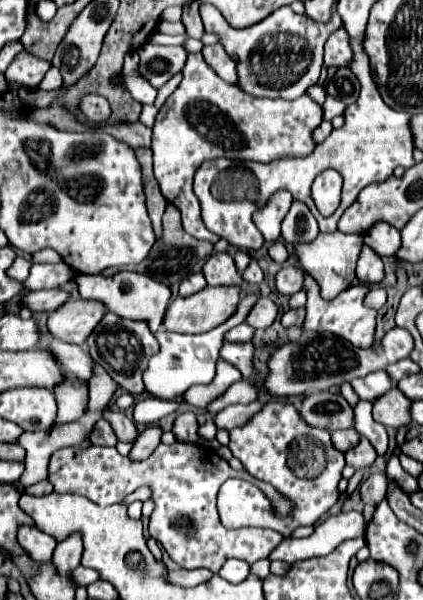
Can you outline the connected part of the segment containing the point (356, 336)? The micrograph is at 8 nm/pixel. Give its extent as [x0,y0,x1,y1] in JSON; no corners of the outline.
[305,274,377,348]

